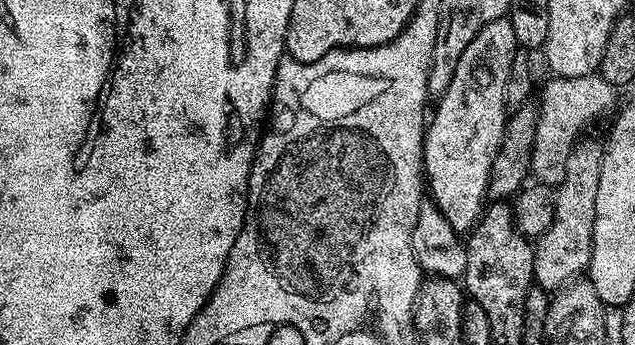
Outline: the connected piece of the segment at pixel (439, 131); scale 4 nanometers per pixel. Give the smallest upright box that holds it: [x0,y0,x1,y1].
[422,17,519,232]

